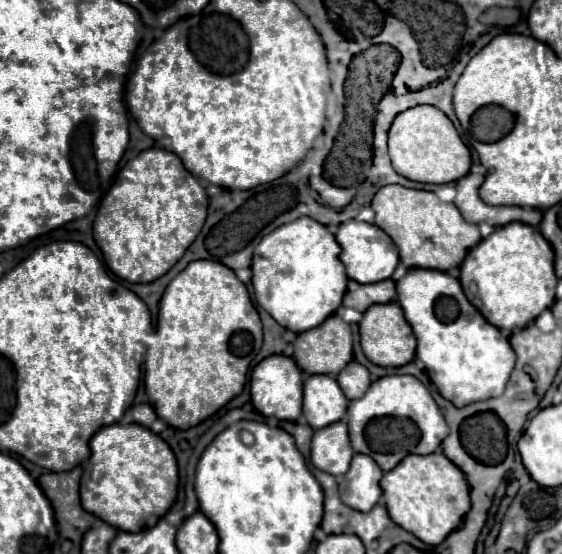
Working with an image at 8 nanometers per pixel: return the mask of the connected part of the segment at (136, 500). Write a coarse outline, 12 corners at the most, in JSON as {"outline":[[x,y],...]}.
{"outline":[[103,426],[81,478],[87,512],[153,528],[177,496],[169,444]]}

